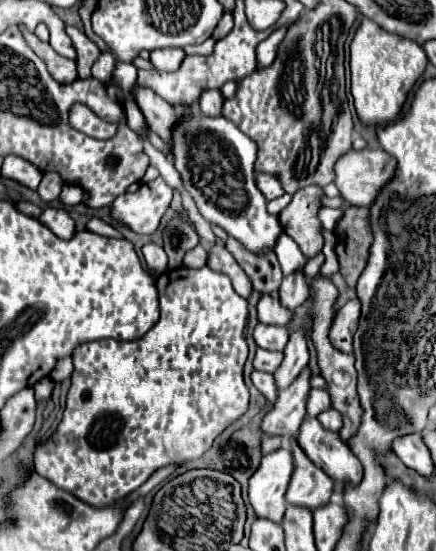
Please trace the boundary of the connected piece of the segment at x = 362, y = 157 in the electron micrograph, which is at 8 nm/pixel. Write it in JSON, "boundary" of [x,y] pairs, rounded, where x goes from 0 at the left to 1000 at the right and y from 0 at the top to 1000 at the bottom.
{"boundary":[[[837,269],[837,272],[800,272],[791,283],[782,283],[768,298],[768,334],[782,348],[782,356],[810,370],[810,374],[851,374],[865,363],[865,352],[874,348],[874,341],[901,323],[906,309],[911,309],[911,290],[888,279],[874,269]]]}

